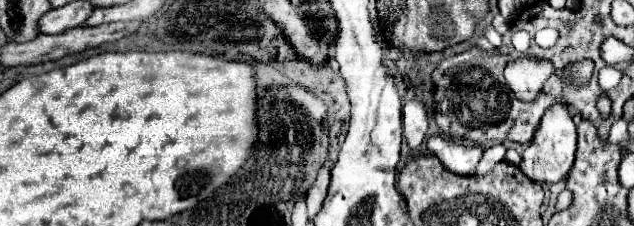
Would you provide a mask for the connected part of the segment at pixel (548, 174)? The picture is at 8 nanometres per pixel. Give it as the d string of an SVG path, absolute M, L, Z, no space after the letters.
M556 104L546 110L536 136L532 138L530 146L522 154L520 170L534 182L562 182L566 174L570 174L570 166L574 164L576 154L576 126L568 112L568 106Z

